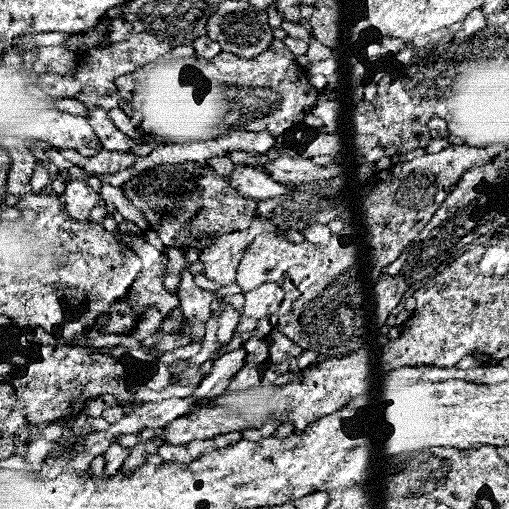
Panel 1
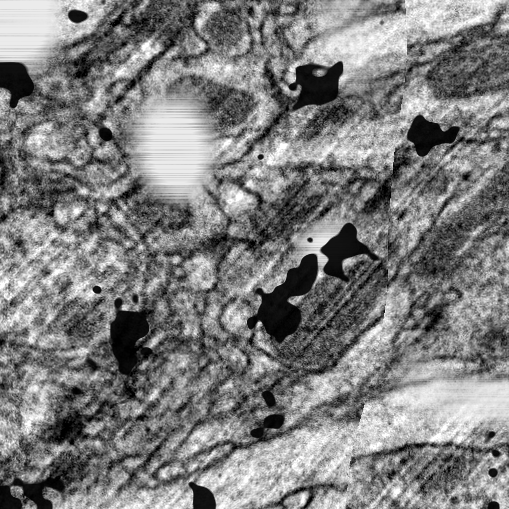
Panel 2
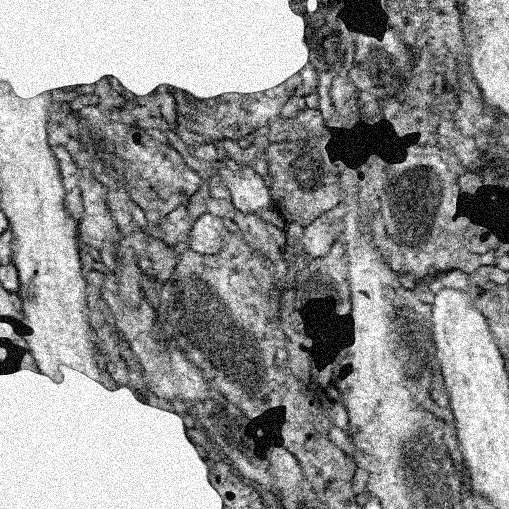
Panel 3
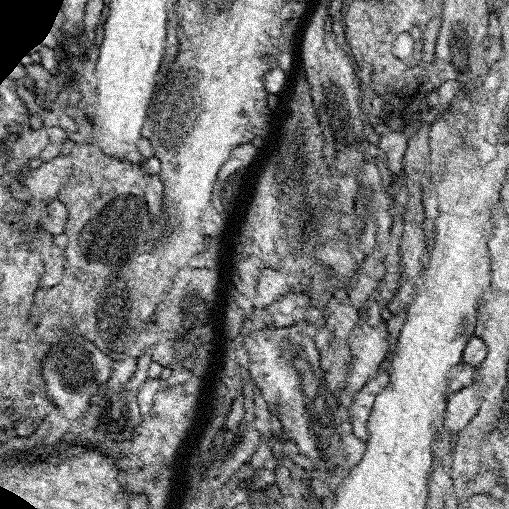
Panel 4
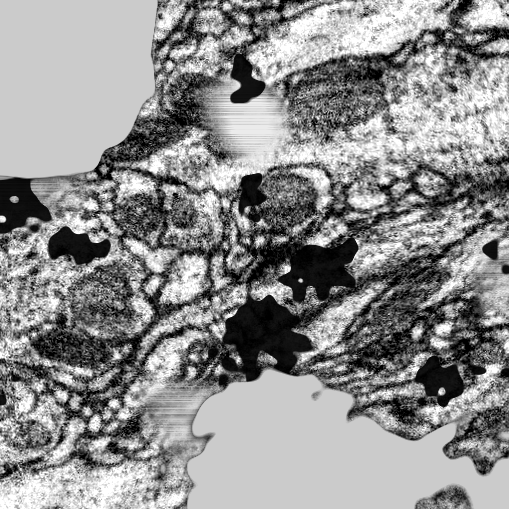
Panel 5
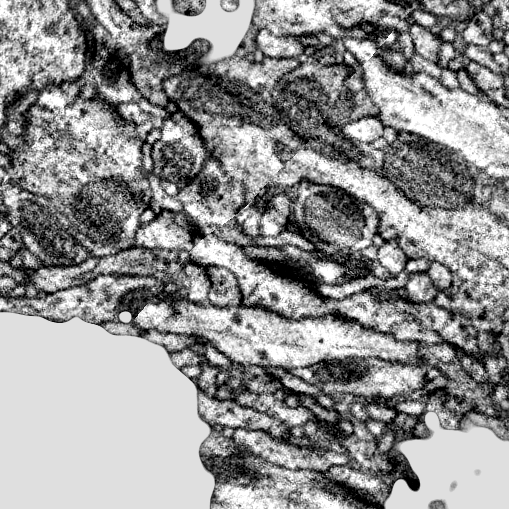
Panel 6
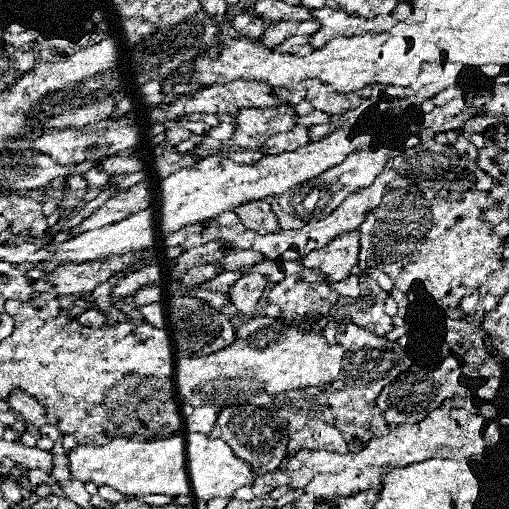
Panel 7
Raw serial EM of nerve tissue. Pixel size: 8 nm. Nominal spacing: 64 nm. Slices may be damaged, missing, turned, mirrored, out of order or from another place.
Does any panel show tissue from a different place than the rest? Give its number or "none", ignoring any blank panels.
none

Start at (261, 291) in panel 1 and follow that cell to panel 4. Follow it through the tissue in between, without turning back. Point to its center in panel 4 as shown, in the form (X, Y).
(272, 283)

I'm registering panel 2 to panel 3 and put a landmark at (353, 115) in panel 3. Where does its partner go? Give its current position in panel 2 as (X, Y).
(116, 166)

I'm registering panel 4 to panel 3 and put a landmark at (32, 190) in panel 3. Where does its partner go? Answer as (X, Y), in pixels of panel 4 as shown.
(408, 413)

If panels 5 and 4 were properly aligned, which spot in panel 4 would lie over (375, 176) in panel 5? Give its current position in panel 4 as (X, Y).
(256, 114)

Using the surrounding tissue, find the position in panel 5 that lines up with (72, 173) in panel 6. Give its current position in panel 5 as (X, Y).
(55, 285)

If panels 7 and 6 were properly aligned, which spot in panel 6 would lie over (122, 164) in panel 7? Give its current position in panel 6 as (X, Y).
(350, 414)

